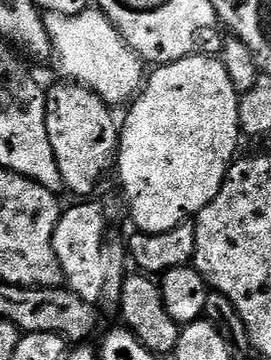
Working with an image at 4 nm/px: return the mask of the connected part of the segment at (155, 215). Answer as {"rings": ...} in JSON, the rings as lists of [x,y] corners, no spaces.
{"rings":[[[211,55],[186,57],[182,61],[157,66],[153,71],[156,72],[153,75],[151,72],[147,76],[142,90],[135,99],[131,100],[130,106],[127,108],[127,110],[129,109],[128,116],[122,119],[122,126],[119,128],[120,146],[114,167],[117,172],[120,170],[120,183],[124,186],[124,199],[128,202],[128,215],[132,218],[133,228],[136,231],[145,231],[146,233],[166,233],[166,229],[174,229],[178,224],[189,222],[193,217],[199,215],[203,207],[210,205],[210,201],[214,201],[218,189],[224,184],[228,168],[232,166],[238,155],[236,146],[239,145],[240,139],[242,140],[240,122],[238,121],[240,96],[237,95],[234,84],[231,83],[229,75],[226,74],[223,62]]]}

